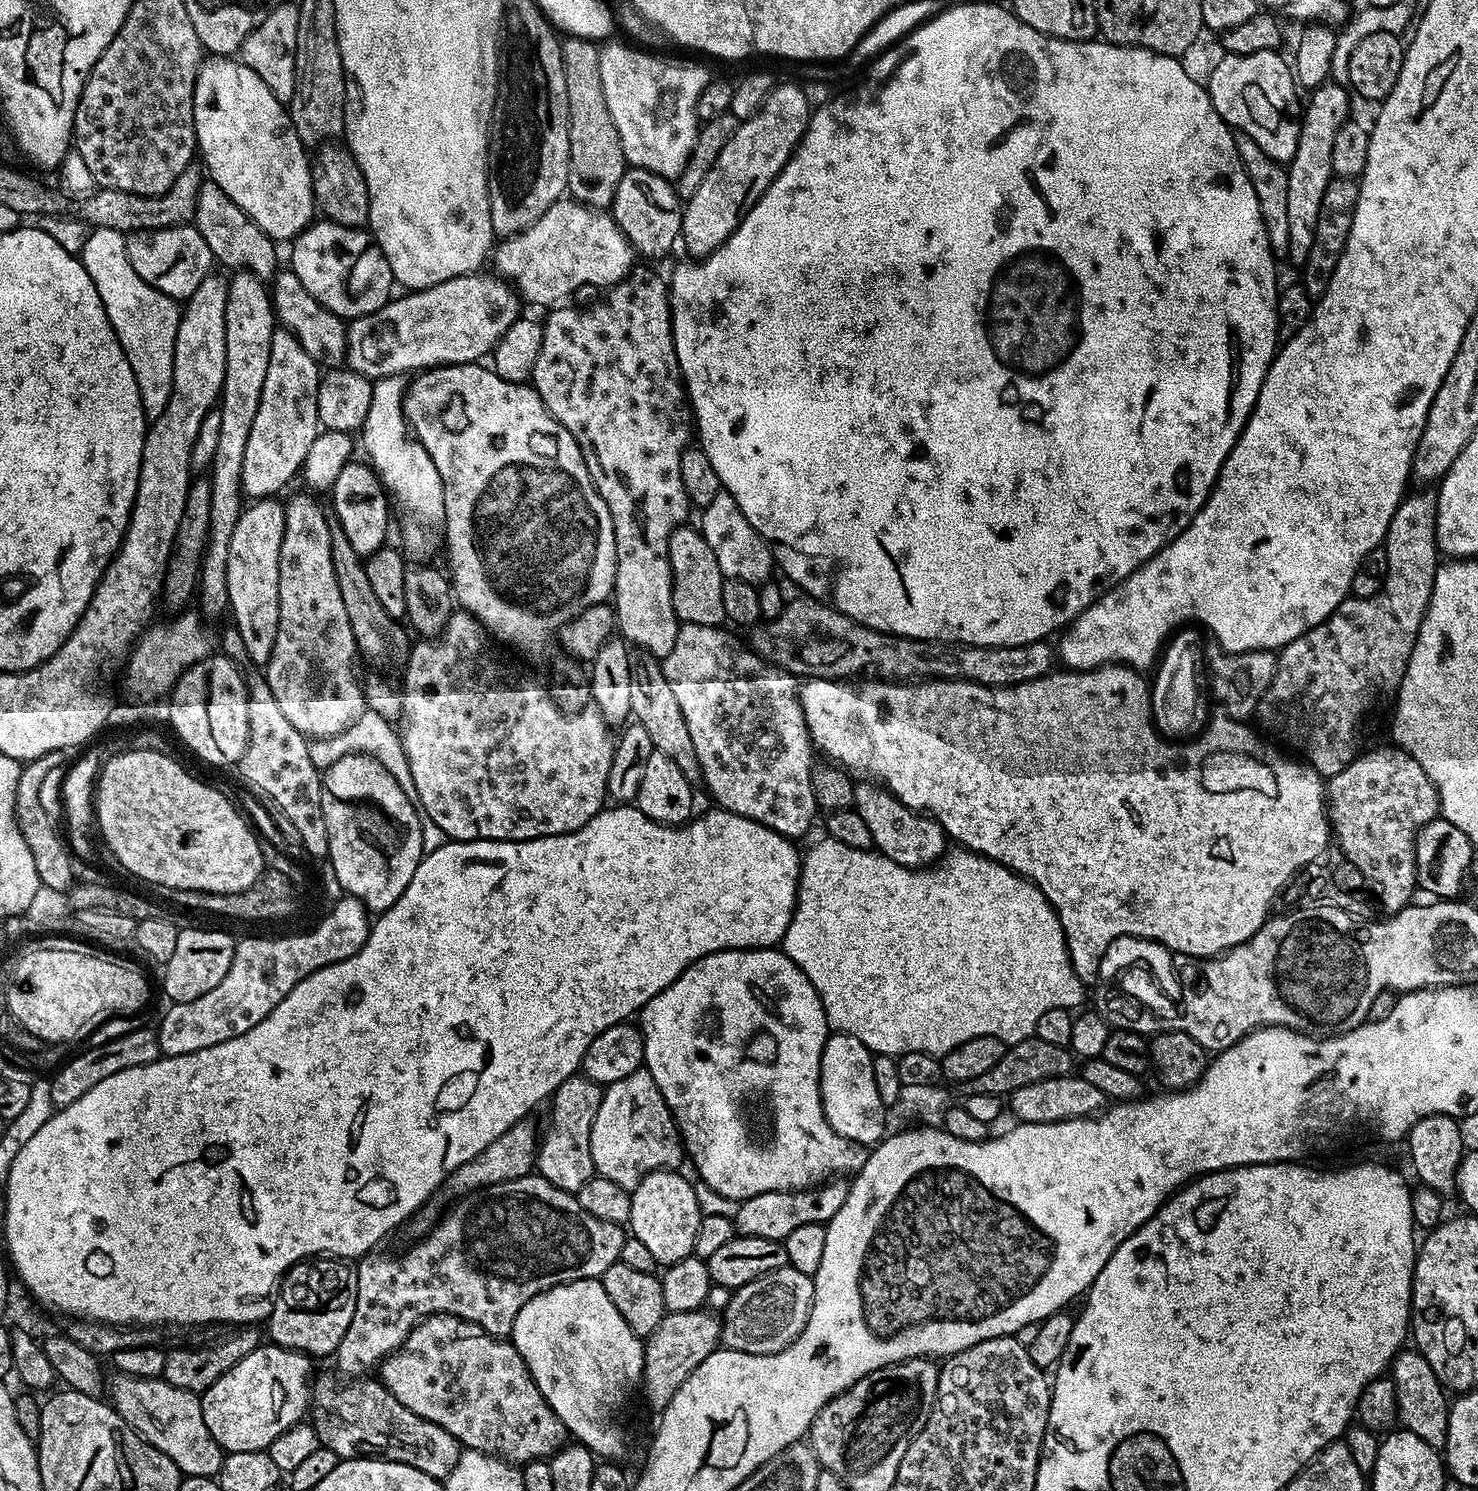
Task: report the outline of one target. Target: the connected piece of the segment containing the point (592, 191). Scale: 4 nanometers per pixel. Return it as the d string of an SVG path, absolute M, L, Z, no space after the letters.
M568 36L560 45L560 57L566 74L570 134L567 195L587 208L608 210L612 207L614 190L618 190L618 182L622 182L626 161L614 118L610 118L610 106L606 106L606 94L602 94L600 48L593 41Z

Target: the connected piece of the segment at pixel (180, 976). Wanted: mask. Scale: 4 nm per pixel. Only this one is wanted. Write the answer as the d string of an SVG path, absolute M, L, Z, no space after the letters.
M180 928L178 943L174 946L174 954L170 954L168 963L163 965L164 992L169 1001L181 1004L190 1002L206 990L214 990L222 978L226 978L226 970L230 970L230 962L234 962L234 950L237 937L228 932L219 932L216 928Z

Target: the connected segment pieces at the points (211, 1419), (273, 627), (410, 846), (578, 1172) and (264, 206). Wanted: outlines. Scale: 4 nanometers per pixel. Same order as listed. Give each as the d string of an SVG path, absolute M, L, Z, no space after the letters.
M271 1342L261 1343L259 1348L246 1354L242 1362L230 1366L230 1370L200 1396L206 1430L210 1430L225 1453L265 1451L282 1430L290 1430L290 1426L305 1419L310 1408L312 1364L303 1352L279 1348Z
M269 498L249 503L241 511L230 538L230 550L226 562L226 586L228 606L233 616L234 627L238 630L247 659L260 666L267 666L274 650L274 638L278 638L278 558L284 537L284 504L279 499Z
M360 752L346 754L330 766L323 777L322 814L326 814L328 835L327 863L334 870L341 889L355 900L361 900L369 913L385 912L410 886L414 870L418 870L425 857L421 813L414 800L403 792L402 786L390 776L386 766L374 757Z
M583 1074L566 1078L550 1097L552 1113L548 1116L548 1129L545 1132L543 1129L536 1149L535 1171L563 1192L576 1193L595 1173L594 1158L590 1154L590 1130L603 1097L604 1088Z
M209 55L196 75L192 109L198 156L211 180L222 186L222 190L226 190L226 194L230 194L238 207L272 240L291 242L307 230L318 212L312 193L310 156L304 153L307 152L306 145L294 130L289 109L272 93L270 86L266 86L243 60Z

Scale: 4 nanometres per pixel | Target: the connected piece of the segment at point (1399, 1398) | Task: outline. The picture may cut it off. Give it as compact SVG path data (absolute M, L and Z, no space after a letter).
M1402 1350L1390 1365L1390 1379L1395 1386L1397 1419L1401 1427L1421 1438L1436 1451L1443 1451L1449 1429L1449 1397L1424 1355L1418 1350Z

